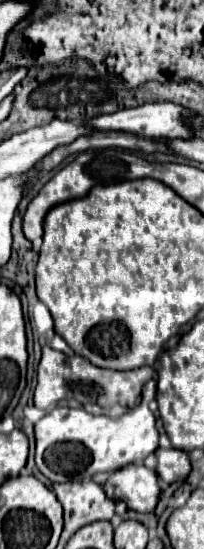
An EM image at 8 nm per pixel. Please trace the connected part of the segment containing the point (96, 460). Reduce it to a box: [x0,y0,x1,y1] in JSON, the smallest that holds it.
[34,381,158,483]

